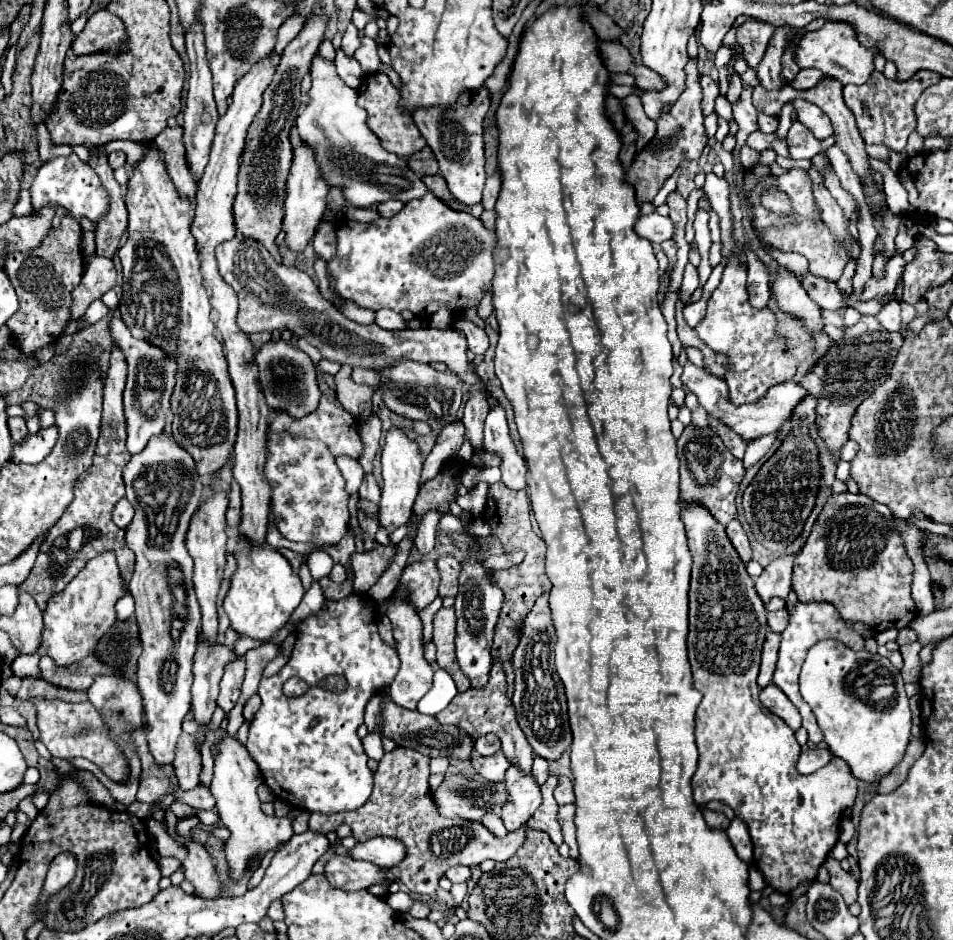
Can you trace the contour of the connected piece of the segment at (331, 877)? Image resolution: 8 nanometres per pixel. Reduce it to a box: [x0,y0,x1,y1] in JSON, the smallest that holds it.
[323,856,385,892]

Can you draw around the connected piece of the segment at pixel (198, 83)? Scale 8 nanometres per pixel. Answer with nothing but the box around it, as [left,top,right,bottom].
[183,22,217,184]

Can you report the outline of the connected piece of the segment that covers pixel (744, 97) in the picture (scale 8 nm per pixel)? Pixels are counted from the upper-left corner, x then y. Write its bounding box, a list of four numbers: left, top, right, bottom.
[733,88,757,158]

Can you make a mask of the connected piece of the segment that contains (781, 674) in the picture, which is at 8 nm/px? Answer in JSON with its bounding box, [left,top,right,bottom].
[773,602,863,744]

